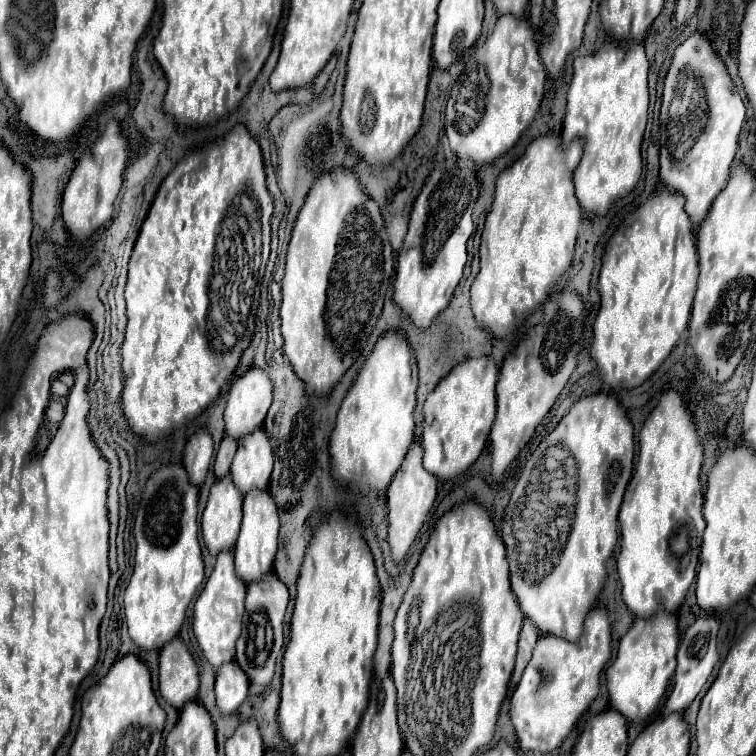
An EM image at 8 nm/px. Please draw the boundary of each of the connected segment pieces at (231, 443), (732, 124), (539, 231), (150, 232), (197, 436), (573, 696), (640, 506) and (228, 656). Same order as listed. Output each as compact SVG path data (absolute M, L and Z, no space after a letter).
M225 436L219 444L219 450L217 450L217 456L215 456L215 466L213 466L217 478L223 478L223 476L229 474L229 466L231 466L235 450L237 450L237 440Z
M693 32L673 52L673 60L663 82L663 102L661 102L659 120L661 120L661 178L669 190L675 190L685 196L687 214L691 222L699 226L705 214L709 212L713 198L725 188L725 182L729 178L729 168L737 152L737 136L745 120L743 100L735 92L725 62L715 54L709 38L703 36L701 32Z
M541 134L527 146L525 154L513 166L499 174L495 182L495 198L485 218L479 246L481 270L471 286L473 316L495 338L507 338L513 334L513 330L543 304L549 288L555 286L571 266L575 238L581 224L581 206L573 190L573 172L583 156L583 148L585 142L579 138L565 146L557 134Z
M235 126L229 134L225 134L219 140L211 144L211 151L207 144L202 148L188 152L169 172L169 176L163 180L163 184L157 190L157 196L149 208L149 214L141 226L141 236L137 236L131 260L129 260L129 274L127 274L127 288L125 288L125 302L127 302L127 328L125 328L125 342L121 346L121 366L123 366L123 412L125 418L135 434L141 434L147 440L155 440L173 428L181 426L187 420L193 420L197 414L201 414L219 394L221 386L227 382L227 378L233 374L233 370L239 364L239 358L243 350L249 346L253 338L255 328L255 312L259 306L259 282L265 274L265 264L269 258L269 244L271 244L271 226L269 220L273 216L273 200L265 186L265 170L263 170L263 156L259 150L257 140L249 134L245 126Z
M197 430L187 440L185 450L183 450L183 466L189 474L189 480L195 486L203 484L207 470L209 470L209 464L211 464L211 458L213 458L211 434L207 430Z
M603 604L589 610L583 634L577 644L555 636L539 638L519 686L509 702L509 716L515 726L519 746L529 752L549 754L561 746L581 714L599 694L599 676L611 658L611 622Z
M667 390L661 394L655 410L647 416L639 432L639 460L633 478L625 490L625 498L619 512L621 552L617 556L617 574L621 580L621 596L627 608L639 618L653 616L659 606L663 606L669 612L677 612L695 578L699 542L705 530L705 522L701 516L701 504L703 504L703 488L699 482L701 466L703 466L703 446L699 442L693 418L687 412L681 396L675 390Z
M221 550L217 554L217 562L215 562L211 576L193 606L193 632L199 642L199 648L203 650L205 658L209 660L213 668L219 668L221 664L233 660L235 642L241 634L241 622L243 622L243 612L245 612L245 606L243 606L245 588L247 584L235 574L233 552Z

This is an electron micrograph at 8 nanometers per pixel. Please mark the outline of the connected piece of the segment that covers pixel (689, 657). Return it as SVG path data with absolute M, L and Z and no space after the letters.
M705 616L705 618L697 618L685 632L681 644L679 644L679 652L677 652L677 670L675 670L675 678L673 678L673 690L671 696L665 702L665 712L683 712L693 698L701 692L703 684L707 682L709 674L713 672L715 664L717 664L717 648L715 648L715 640L717 640L717 628L719 622L713 616Z

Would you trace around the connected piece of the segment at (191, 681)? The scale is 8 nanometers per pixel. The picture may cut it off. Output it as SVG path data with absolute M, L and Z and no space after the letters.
M175 636L173 640L169 640L161 648L161 656L159 656L159 692L161 692L161 696L165 698L167 704L171 704L175 708L181 708L185 702L197 698L197 690L199 690L197 664L195 664L193 656L189 654L189 650L185 648L183 640L179 636Z

